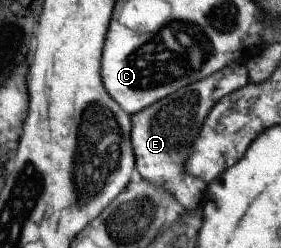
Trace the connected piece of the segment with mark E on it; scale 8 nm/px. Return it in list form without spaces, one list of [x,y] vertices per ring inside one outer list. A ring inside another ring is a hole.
[[[224,66],[224,70],[175,90],[149,107],[129,115],[134,166],[140,178],[159,187],[164,186],[184,208],[194,208],[200,202],[206,182],[185,173],[185,162],[191,152],[192,141],[198,136],[208,111],[216,101],[248,82],[244,66]]]

